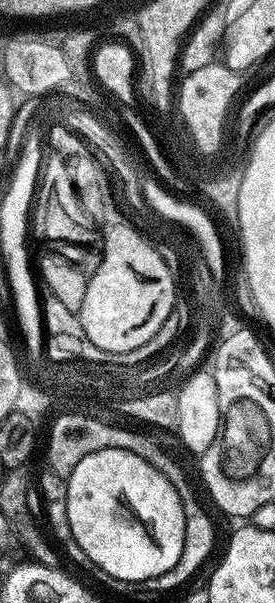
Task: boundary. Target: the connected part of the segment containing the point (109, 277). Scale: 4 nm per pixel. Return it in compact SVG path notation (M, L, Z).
M113 228L109 241L103 244L101 250L101 260L99 256L93 276L89 279L87 294L83 294L83 306L79 313L80 326L86 341L94 343L100 350L130 352L135 350L135 346L146 344L163 326L163 322L174 315L174 280L163 258L153 255L129 228Z

